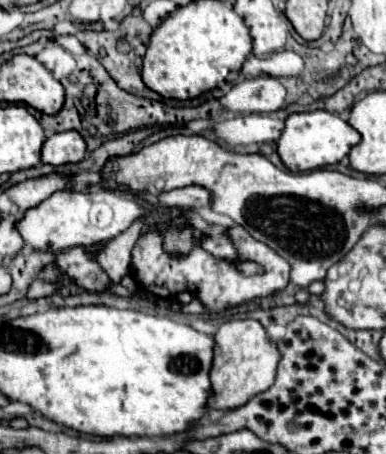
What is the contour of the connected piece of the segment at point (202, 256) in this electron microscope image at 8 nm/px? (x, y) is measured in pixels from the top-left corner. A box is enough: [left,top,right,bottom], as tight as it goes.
[131,227,291,313]

